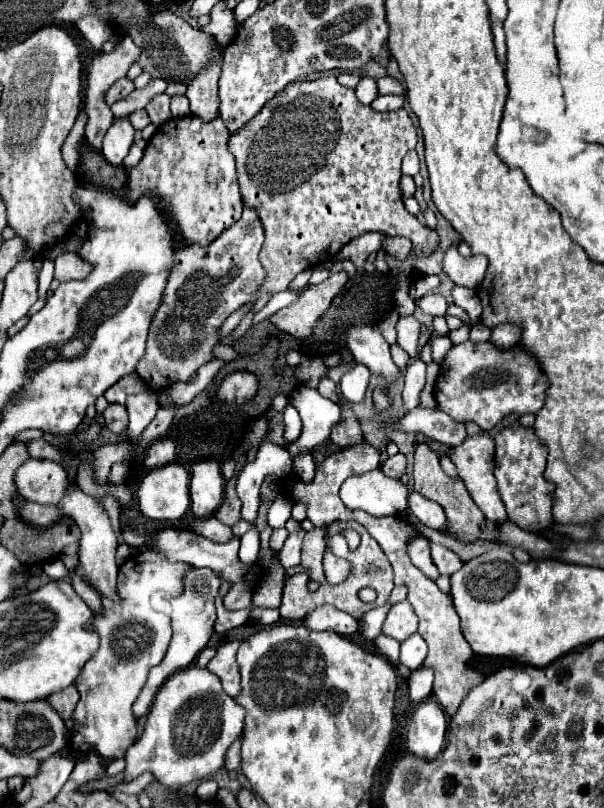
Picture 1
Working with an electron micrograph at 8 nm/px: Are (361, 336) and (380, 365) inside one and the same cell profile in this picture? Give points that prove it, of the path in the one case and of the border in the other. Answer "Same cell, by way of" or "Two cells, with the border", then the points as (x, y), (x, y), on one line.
Same cell, by way of (379, 354)

